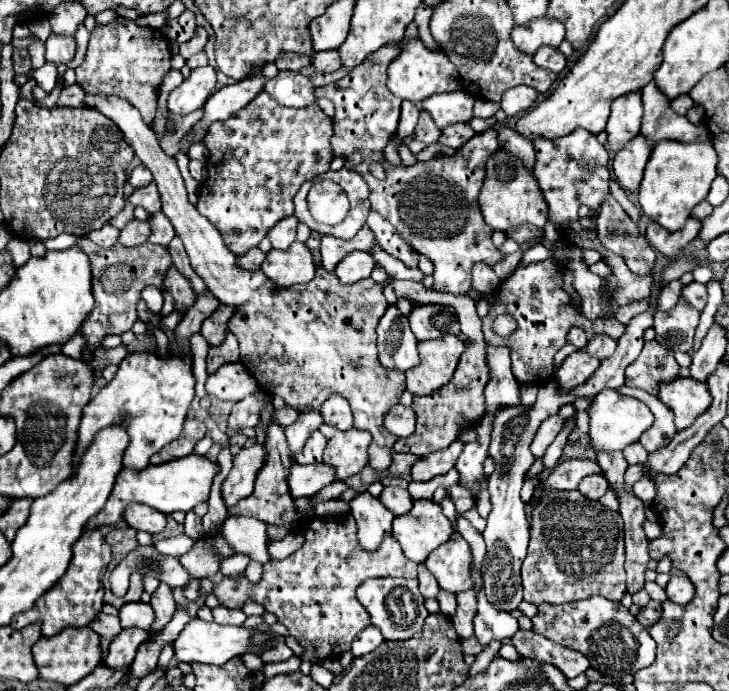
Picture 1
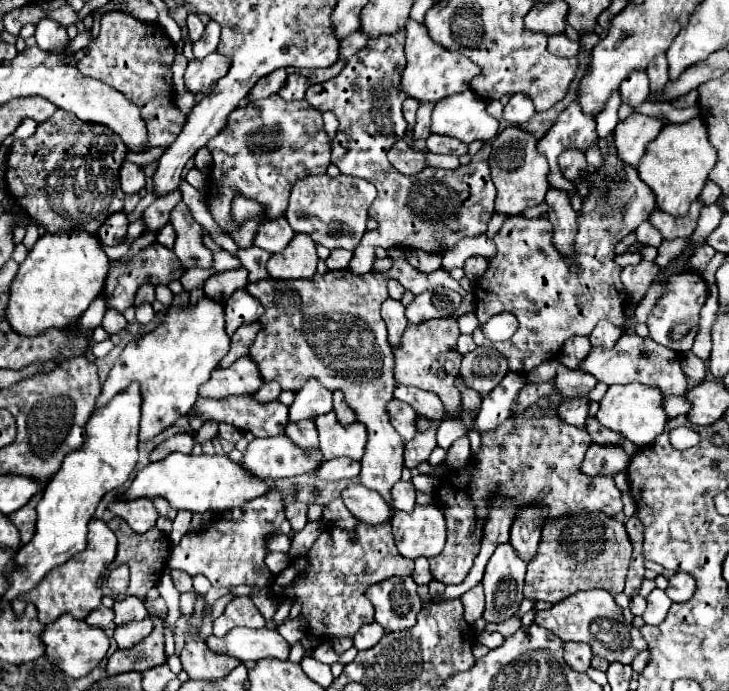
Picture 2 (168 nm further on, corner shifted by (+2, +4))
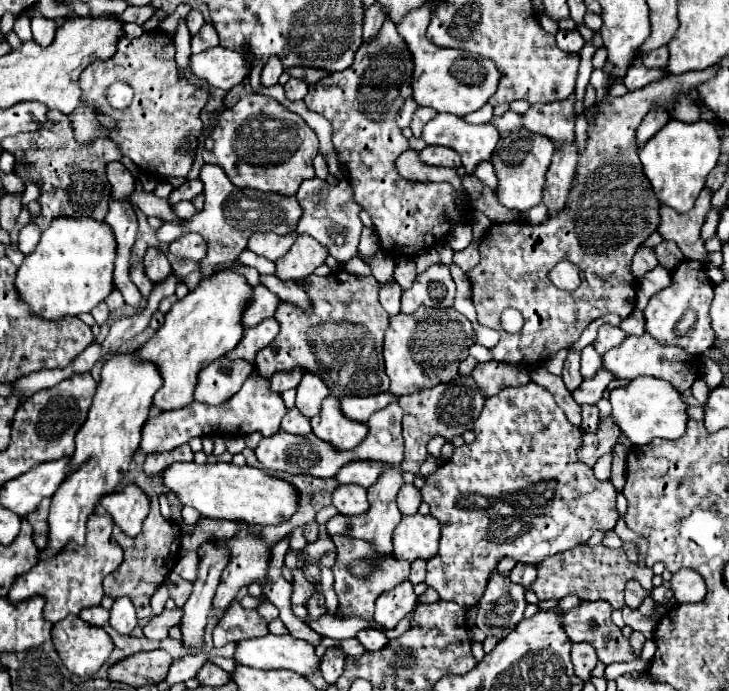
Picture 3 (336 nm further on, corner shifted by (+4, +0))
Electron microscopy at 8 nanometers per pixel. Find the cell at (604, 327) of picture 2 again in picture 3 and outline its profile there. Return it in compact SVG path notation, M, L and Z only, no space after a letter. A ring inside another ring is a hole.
M603 325L599 329L599 335L595 339L595 349L599 355L605 355L609 349L617 347L623 343L623 339L627 337L627 333L623 333L619 327L613 327L613 325Z

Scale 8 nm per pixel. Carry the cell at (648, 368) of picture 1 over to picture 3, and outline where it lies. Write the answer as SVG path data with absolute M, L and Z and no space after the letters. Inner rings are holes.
M645 333L641 337L627 337L623 341L623 345L607 351L603 355L603 367L611 369L619 379L629 379L629 381L637 379L641 375L665 379L671 385L675 385L675 389L679 389L681 393L687 391L693 385L693 381L701 375L701 359L699 357L691 357L689 353L685 353L679 347L661 343L655 337L651 337L649 333Z

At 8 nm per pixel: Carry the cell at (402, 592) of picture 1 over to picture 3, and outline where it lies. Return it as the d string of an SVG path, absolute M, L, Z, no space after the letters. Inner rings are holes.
M403 581L393 589L381 593L375 601L375 621L385 625L387 629L395 629L395 625L415 607L417 595L413 591L411 581Z

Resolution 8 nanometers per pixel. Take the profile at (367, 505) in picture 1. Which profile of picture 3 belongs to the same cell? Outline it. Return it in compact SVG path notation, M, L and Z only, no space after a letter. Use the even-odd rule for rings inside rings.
M339 485L331 497L341 515L361 515L369 509L367 491L359 485Z

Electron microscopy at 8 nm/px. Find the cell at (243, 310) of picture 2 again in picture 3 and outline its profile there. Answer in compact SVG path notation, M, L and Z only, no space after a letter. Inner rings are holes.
M257 285L255 293L253 293L253 299L251 299L251 305L247 307L247 311L243 315L243 325L245 327L255 327L263 319L273 317L279 303L281 303L281 299L275 293L271 293L265 285Z

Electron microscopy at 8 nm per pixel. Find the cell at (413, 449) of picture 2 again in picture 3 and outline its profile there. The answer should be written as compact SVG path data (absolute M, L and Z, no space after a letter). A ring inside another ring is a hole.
M457 377L449 383L435 385L431 389L423 389L411 395L399 397L399 405L403 407L403 439L405 439L405 459L401 463L403 471L419 473L419 467L427 455L427 443L435 435L443 435L451 441L455 435L463 435L473 429L475 419L483 411L485 397L471 377Z

